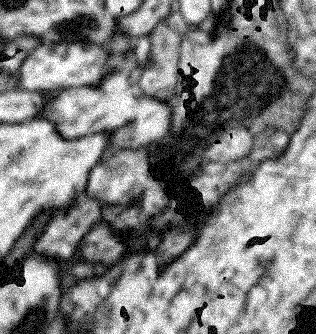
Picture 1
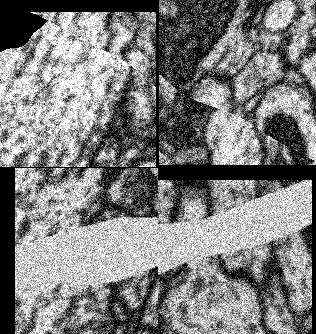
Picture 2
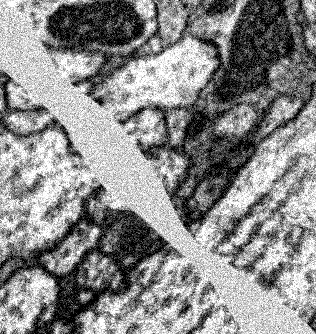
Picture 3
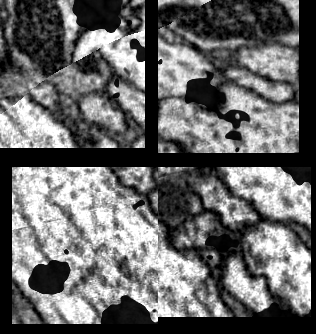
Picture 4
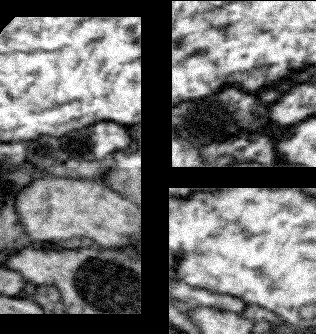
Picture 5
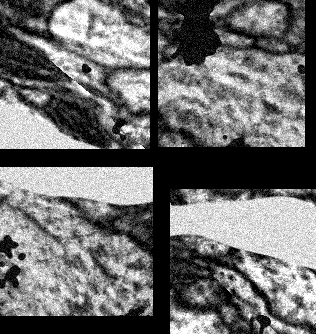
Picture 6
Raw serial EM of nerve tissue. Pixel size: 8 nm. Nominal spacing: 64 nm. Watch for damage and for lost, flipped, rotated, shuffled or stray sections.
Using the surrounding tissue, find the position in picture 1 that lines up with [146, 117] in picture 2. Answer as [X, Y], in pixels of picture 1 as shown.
[208, 175]

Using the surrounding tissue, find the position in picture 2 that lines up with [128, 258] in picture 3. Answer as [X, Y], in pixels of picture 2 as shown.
[113, 196]

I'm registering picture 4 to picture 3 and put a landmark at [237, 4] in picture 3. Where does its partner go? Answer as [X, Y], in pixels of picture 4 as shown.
[64, 3]

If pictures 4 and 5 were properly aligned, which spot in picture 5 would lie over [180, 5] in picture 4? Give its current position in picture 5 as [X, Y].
[91, 303]

